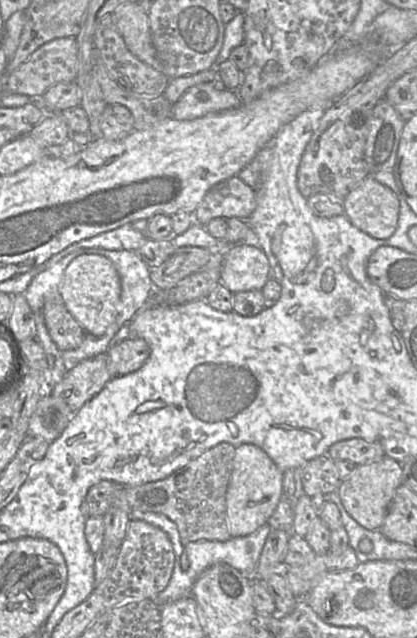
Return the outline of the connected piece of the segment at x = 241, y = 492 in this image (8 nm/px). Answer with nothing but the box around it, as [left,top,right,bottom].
[226,443,283,537]

